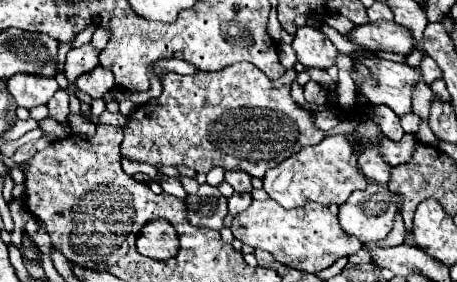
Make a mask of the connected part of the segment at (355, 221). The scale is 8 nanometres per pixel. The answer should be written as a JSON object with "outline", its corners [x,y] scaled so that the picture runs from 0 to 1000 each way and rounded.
{"outline":[[[807,649],[799,677],[772,677],[764,706],[742,727],[742,798],[755,826],[777,833],[794,869],[838,855],[851,833],[860,805],[860,766],[869,748],[869,727],[860,684],[847,670],[847,656]]]}

